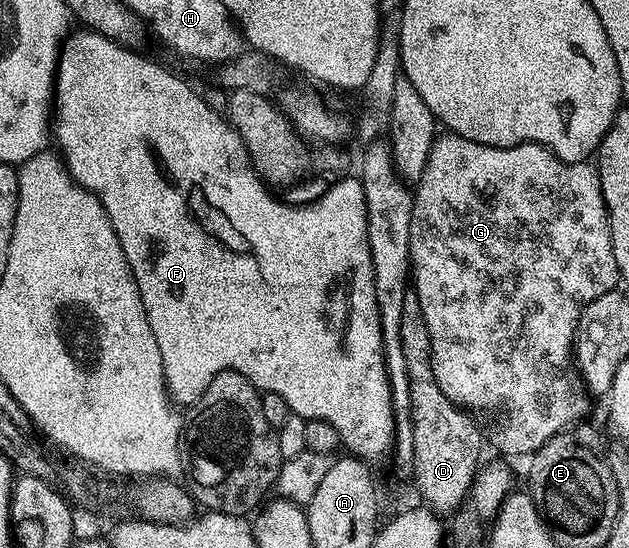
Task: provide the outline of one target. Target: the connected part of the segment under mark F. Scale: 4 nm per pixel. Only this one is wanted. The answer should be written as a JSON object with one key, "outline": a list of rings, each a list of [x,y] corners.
{"outline":[[[81,28],[78,34],[70,33],[62,45],[61,57],[57,59],[51,134],[73,181],[101,201],[111,220],[111,228],[115,228],[115,236],[119,236],[119,244],[123,244],[123,256],[127,256],[127,264],[151,324],[151,332],[155,332],[155,344],[159,344],[159,356],[163,356],[163,376],[170,399],[178,407],[188,407],[199,401],[203,392],[207,392],[207,384],[211,384],[216,374],[234,370],[247,376],[247,380],[258,390],[283,396],[290,414],[298,414],[306,420],[327,420],[327,424],[334,425],[335,432],[339,432],[341,437],[342,447],[350,455],[388,455],[393,439],[393,405],[385,367],[381,317],[375,300],[375,272],[367,236],[367,204],[360,177],[353,176],[335,183],[322,198],[306,206],[288,206],[272,198],[269,195],[270,187],[251,165],[244,138],[238,130],[234,130],[233,123],[227,120],[226,115],[216,114],[179,75],[156,66],[151,59],[137,53],[141,52],[123,46],[112,38],[104,38],[96,30]]]}

